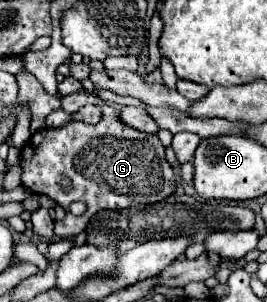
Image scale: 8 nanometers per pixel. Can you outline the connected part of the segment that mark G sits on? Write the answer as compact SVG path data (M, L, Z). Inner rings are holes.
M84 88L80 92L64 96L60 102L62 108L82 108L84 104L96 104L100 108L106 108L106 114L102 122L96 126L70 120L66 126L60 128L42 128L30 136L30 140L24 144L20 152L22 186L34 194L46 194L66 210L64 220L56 222L56 236L78 236L84 230L84 224L88 224L90 216L100 210L154 204L168 198L174 192L176 180L164 156L162 142L156 134L136 132L134 128L120 124L118 104L106 104ZM62 176L70 180L72 190L62 190ZM74 200L82 200L88 204L86 214L70 214L70 204Z

